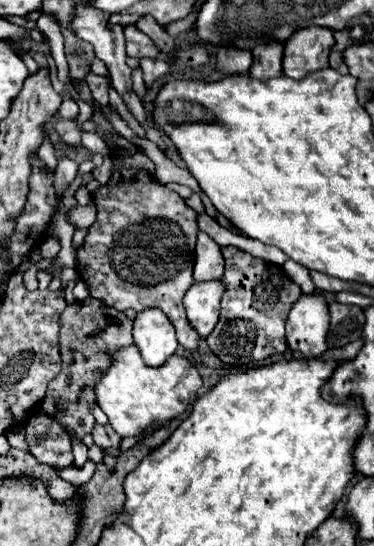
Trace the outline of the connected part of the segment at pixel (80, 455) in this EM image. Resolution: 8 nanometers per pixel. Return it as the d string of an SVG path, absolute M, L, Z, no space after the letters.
M71 435L72 451L74 455L75 467L81 468L88 458L88 447L81 441L77 440L76 436Z

